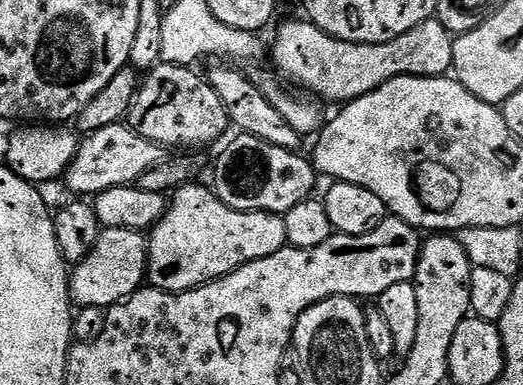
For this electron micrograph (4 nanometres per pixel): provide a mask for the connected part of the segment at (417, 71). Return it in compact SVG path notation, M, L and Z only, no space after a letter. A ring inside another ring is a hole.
M434 16L428 22L417 24L417 28L409 28L409 32L405 32L405 36L397 36L397 40L389 40L385 44L346 42L340 38L329 36L309 20L302 21L285 23L276 32L275 47L273 45L270 47L269 54L273 59L274 69L284 83L290 84L292 87L300 86L301 89L308 90L308 95L314 96L319 100L328 98L331 102L346 104L355 98L360 98L369 92L373 92L381 84L385 84L394 78L404 78L405 76L437 78L446 75L453 64L455 38Z

